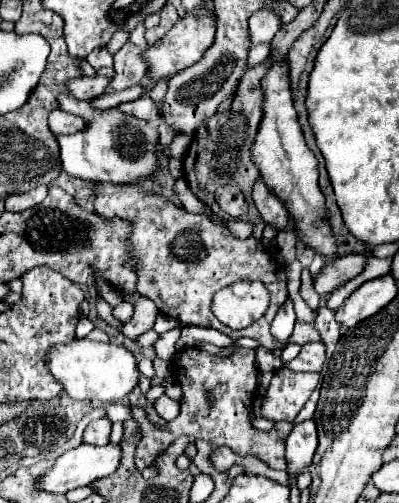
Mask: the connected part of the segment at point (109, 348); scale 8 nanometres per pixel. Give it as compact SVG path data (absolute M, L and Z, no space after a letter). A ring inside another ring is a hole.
M83 338L69 344L57 344L47 356L47 366L73 400L91 400L97 404L119 402L127 398L139 384L139 368L135 356L127 348L111 342L103 344Z

